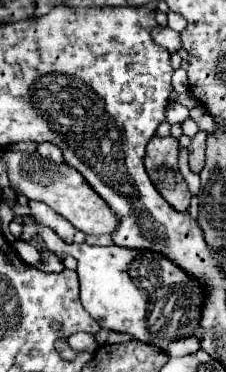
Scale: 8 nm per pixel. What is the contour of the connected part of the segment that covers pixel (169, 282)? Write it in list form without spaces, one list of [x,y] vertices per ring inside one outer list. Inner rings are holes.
[[[36,223],[24,225],[20,239],[28,241],[30,237],[38,234],[45,241],[45,245],[48,245],[48,250],[59,258],[72,255],[78,261],[76,271],[80,277],[80,301],[102,329],[130,333],[138,341],[166,351],[174,339],[180,339],[182,329],[184,337],[190,337],[198,327],[204,289],[162,255],[124,249],[118,245],[92,247],[88,243],[66,243],[50,228]],[[152,291],[166,291],[166,299],[152,301]]]

